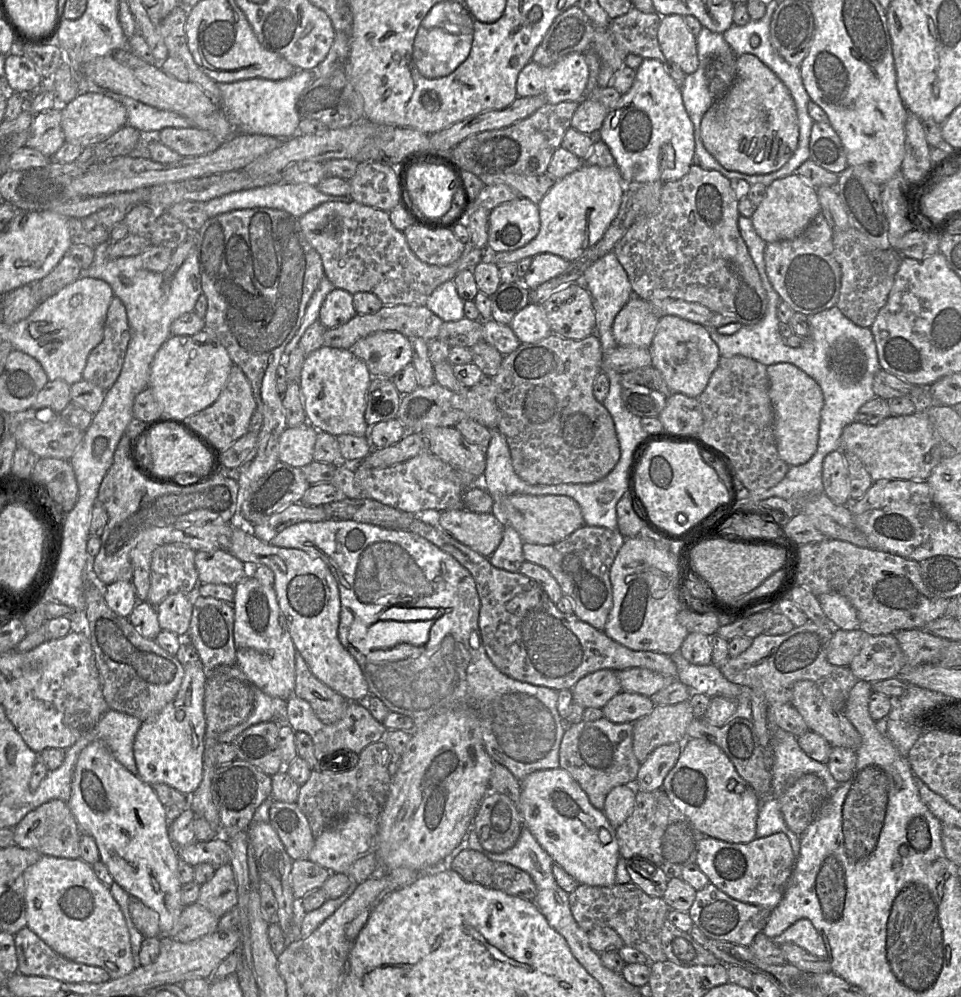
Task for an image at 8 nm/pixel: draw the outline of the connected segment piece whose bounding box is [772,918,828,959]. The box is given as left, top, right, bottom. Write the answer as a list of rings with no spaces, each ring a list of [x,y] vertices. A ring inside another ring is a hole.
[[[806,918],[796,921],[772,940],[778,946],[793,943],[818,958],[828,958],[827,949],[822,936],[816,930],[813,923]]]

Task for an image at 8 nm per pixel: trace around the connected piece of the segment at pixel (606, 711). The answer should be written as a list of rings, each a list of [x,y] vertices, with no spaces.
[[[621,691],[611,698],[602,709],[603,717],[619,723],[634,723],[649,714],[655,707],[651,698],[631,692]]]

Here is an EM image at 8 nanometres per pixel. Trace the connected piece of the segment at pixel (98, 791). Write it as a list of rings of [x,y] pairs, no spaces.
[[[94,740],[82,749],[77,758],[68,806],[82,833],[89,834],[94,839],[100,861],[106,865],[114,882],[130,897],[137,898],[145,906],[157,912],[161,935],[169,935],[184,909],[181,902],[182,884],[178,877],[180,859],[177,847],[170,839],[170,822],[166,818],[164,806],[152,786],[128,771],[101,741]]]

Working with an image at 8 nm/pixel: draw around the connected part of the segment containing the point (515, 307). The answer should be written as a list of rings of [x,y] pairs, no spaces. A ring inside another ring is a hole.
[[[522,280],[511,283],[501,283],[491,295],[491,319],[509,325],[514,315],[523,309],[530,301],[530,290]]]

